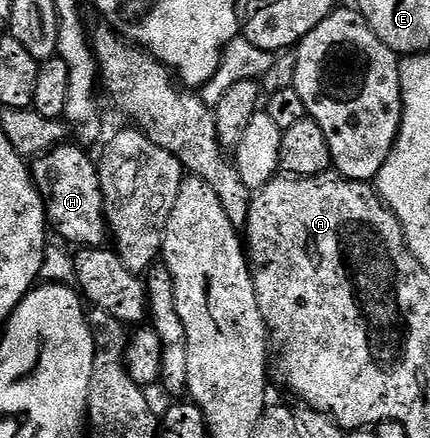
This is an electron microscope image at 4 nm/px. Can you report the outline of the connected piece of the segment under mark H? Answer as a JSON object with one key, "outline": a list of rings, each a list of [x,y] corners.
{"outline":[[[60,145],[54,151],[48,151],[34,160],[35,187],[43,194],[45,219],[50,230],[60,235],[67,243],[79,243],[83,249],[99,249],[104,246],[105,223],[101,216],[101,197],[99,176],[94,162],[85,156],[75,156],[67,148]]]}

